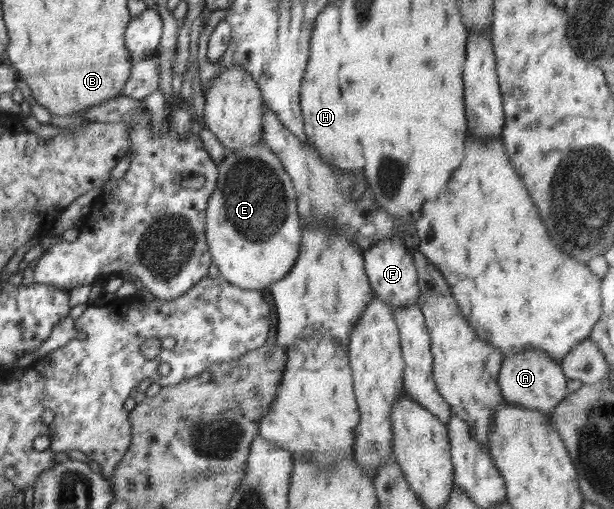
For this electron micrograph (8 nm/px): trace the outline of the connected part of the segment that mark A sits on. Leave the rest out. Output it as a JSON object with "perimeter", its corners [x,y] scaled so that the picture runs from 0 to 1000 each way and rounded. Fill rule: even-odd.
{"perimeter":[[[855,686],[842,694],[829,694],[821,701],[811,735],[819,786],[831,794],[845,794],[863,806],[899,811],[910,788],[923,778],[923,741],[917,733],[914,713],[894,701],[884,686]]]}

